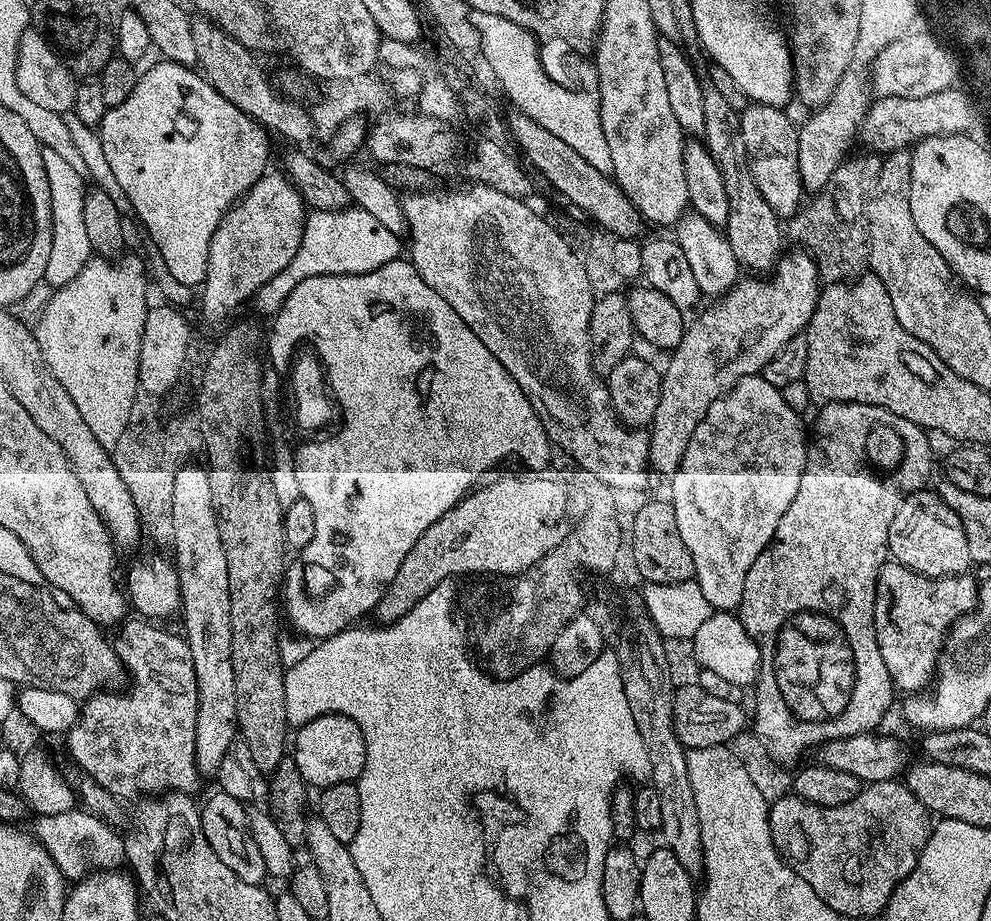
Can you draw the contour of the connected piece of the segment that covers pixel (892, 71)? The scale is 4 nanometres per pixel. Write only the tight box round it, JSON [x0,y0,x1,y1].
[870,30,960,98]

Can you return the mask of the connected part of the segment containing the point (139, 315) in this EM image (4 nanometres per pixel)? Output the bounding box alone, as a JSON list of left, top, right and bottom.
[34,255,150,450]

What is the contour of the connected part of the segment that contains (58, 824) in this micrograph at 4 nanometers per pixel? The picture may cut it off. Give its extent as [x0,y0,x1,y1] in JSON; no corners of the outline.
[34,810,125,882]

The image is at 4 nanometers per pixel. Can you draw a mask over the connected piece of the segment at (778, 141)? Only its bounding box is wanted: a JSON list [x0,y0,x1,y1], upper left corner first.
[740,103,804,220]

